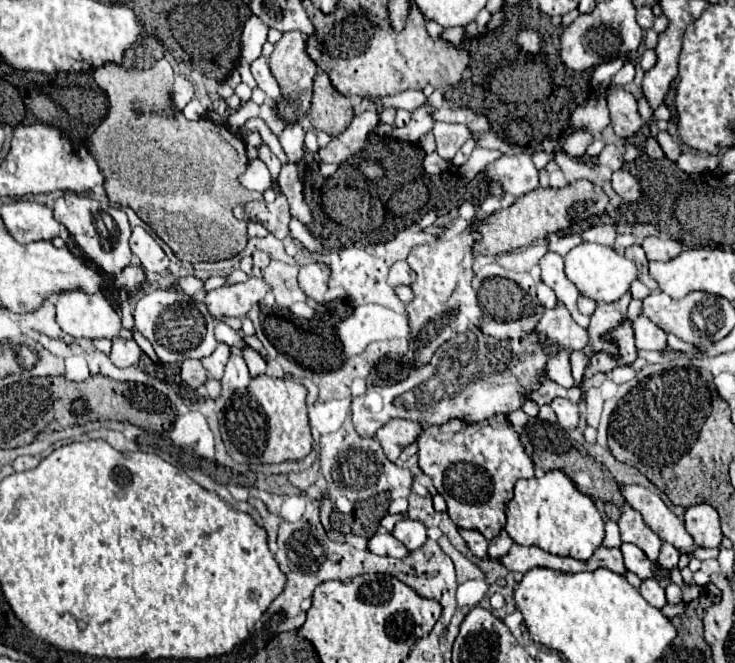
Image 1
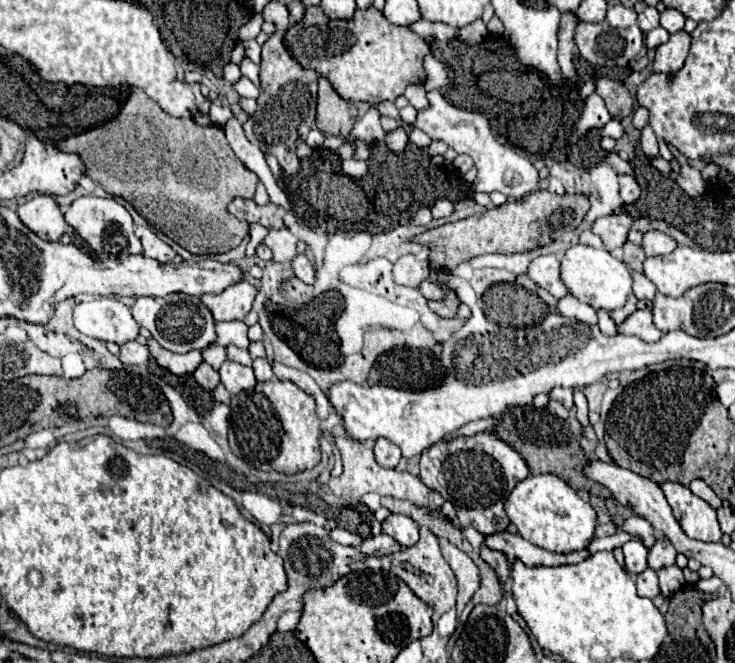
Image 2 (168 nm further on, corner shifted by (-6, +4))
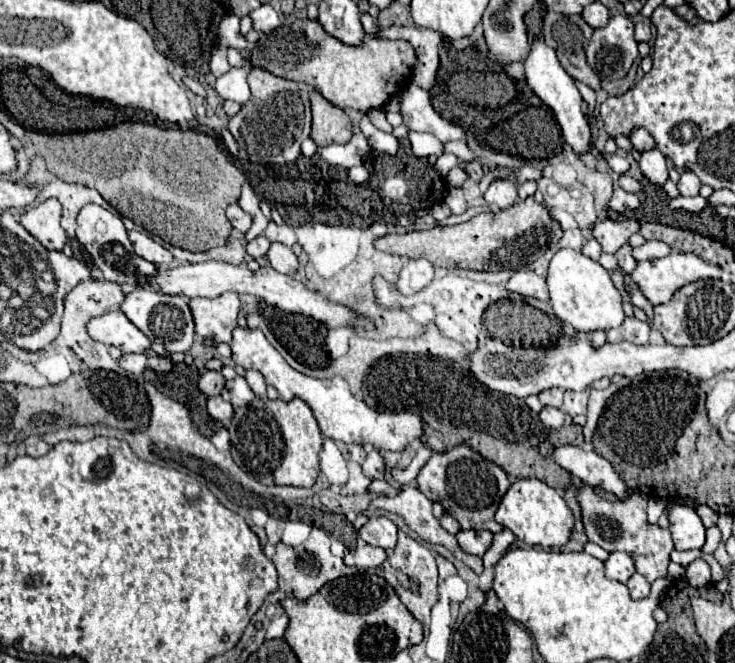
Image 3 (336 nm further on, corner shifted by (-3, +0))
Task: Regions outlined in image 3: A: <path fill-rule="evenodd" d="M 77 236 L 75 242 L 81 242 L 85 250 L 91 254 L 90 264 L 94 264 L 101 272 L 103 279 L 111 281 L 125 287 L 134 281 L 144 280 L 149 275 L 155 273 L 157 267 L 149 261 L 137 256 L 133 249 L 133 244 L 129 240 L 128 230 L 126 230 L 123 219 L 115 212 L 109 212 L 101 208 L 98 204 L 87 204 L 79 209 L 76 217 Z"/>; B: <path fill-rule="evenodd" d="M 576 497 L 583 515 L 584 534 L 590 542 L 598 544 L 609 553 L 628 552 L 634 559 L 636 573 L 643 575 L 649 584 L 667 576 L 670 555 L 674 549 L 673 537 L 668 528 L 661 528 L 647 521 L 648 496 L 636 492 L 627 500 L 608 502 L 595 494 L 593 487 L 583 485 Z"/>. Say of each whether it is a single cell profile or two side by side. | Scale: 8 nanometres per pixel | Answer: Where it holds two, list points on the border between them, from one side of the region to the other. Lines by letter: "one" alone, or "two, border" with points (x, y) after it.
A: one
B: one

